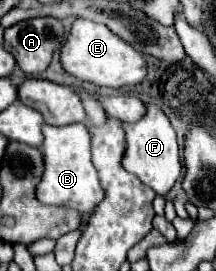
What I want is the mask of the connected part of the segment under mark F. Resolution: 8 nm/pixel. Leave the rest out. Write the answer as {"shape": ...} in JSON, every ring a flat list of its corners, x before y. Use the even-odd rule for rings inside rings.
{"shape":[[147,104,147,112,137,122,121,122,125,132,125,154,123,154,123,168,135,174,143,184,153,188,159,196,165,196,171,186,177,182,181,174,181,160,179,160,179,144,175,130,161,108,155,104]]}

